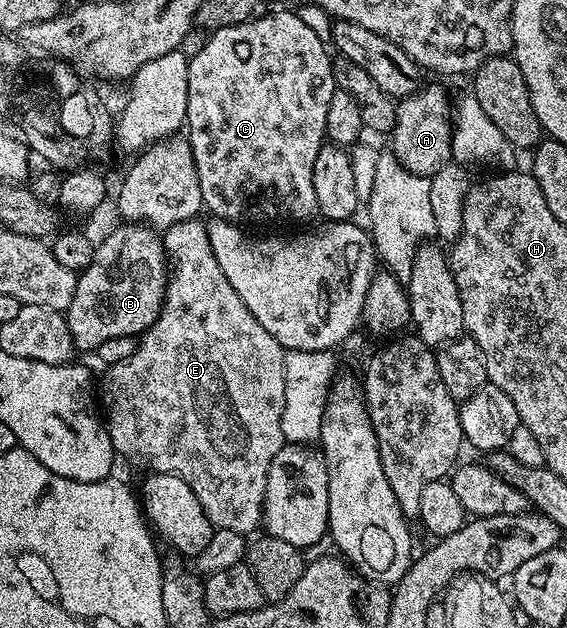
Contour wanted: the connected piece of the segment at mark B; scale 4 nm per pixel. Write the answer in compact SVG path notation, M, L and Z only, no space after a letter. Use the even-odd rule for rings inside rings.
M123 222L120 225L120 228L113 229L103 241L100 239L96 243L93 262L89 262L84 272L78 273L73 302L65 310L65 323L69 326L71 341L80 353L94 353L95 348L101 346L101 342L105 342L108 338L138 337L146 332L159 316L167 293L169 265L160 233L150 227L130 222Z

